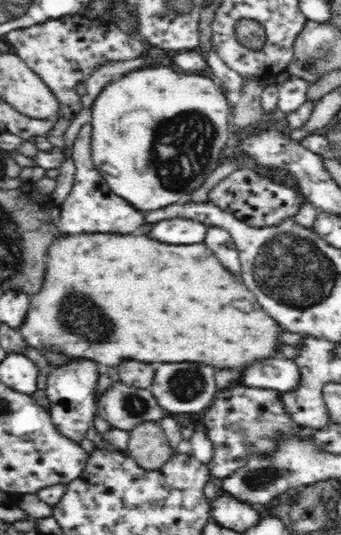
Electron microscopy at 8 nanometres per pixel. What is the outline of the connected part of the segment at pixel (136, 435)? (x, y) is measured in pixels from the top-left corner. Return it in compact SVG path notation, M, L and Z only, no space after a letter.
M147 421L130 430L125 454L141 468L159 469L175 452L165 437L160 421Z

